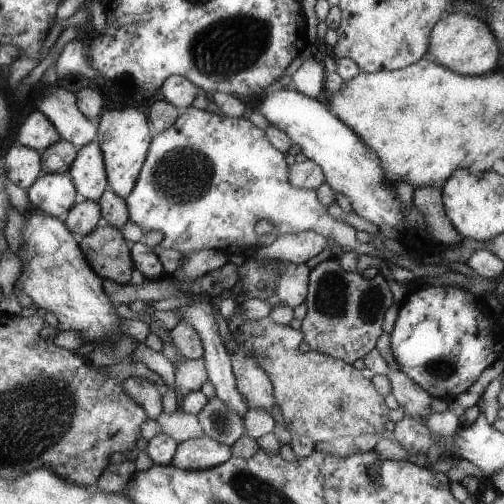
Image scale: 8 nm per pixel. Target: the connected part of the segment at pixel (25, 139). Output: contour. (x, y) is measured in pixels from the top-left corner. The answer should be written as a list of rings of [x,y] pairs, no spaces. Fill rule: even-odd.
[[[32,110],[29,115],[28,118],[24,119],[24,124],[20,126],[18,134],[14,136],[17,144],[40,152],[61,139],[61,133],[57,131],[44,113]]]

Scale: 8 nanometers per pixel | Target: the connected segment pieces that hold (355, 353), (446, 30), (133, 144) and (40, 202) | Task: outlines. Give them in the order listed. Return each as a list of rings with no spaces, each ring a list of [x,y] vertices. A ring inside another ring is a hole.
[[[331,256],[316,265],[310,272],[309,294],[305,303],[307,314],[302,319],[300,329],[304,333],[303,340],[308,342],[312,350],[316,352],[321,352],[329,357],[337,357],[352,364],[375,349],[375,344],[383,333],[384,313],[392,306],[394,298],[388,282],[381,272],[371,279],[364,278],[360,273],[347,273],[344,269],[340,269],[339,259]]]
[[[467,12],[441,18],[433,28],[427,57],[460,74],[485,75],[500,66],[501,46],[486,20]]]
[[[136,107],[124,109],[103,109],[97,124],[96,142],[100,144],[104,153],[105,168],[108,171],[108,189],[112,189],[118,196],[125,199],[131,194],[144,167],[147,158],[148,144],[153,138],[150,136],[148,120]]]
[[[43,173],[26,189],[26,194],[33,210],[60,218],[64,221],[66,215],[76,204],[77,188],[72,175],[66,173]]]

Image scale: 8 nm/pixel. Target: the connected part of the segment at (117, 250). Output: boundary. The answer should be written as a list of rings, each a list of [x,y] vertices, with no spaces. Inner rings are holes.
[[[110,224],[96,227],[89,235],[78,237],[78,240],[81,251],[98,276],[121,285],[130,282],[136,263],[130,258],[130,244],[122,238],[117,227]]]

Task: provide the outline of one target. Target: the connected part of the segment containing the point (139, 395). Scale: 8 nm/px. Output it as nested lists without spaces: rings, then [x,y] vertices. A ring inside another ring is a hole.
[[[132,376],[123,381],[126,388],[130,388],[130,398],[138,406],[150,412],[150,419],[155,420],[162,412],[162,394],[160,384],[153,384],[143,377]]]

